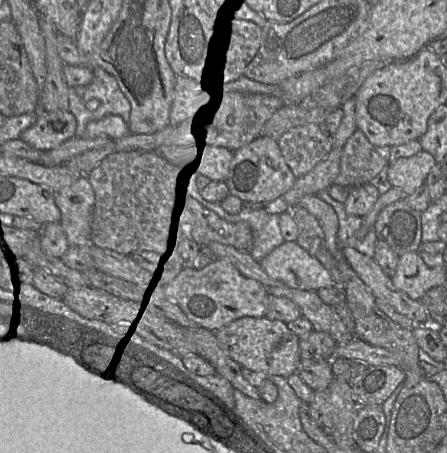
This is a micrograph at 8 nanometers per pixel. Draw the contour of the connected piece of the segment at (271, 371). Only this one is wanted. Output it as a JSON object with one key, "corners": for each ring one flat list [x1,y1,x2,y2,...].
{"corners":[[245,316,215,332,223,349,243,368,263,372,269,377,278,375,287,378,298,372,301,366,300,337,281,320]]}

